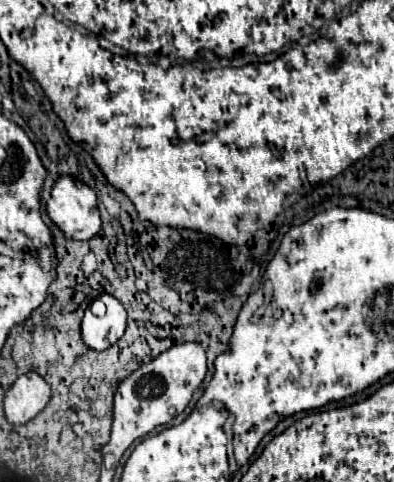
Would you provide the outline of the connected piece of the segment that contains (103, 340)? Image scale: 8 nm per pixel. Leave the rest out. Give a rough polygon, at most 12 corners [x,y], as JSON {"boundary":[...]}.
{"boundary":[[103,294],[105,316],[89,308],[81,322],[83,342],[103,352],[125,332],[123,304]]}

